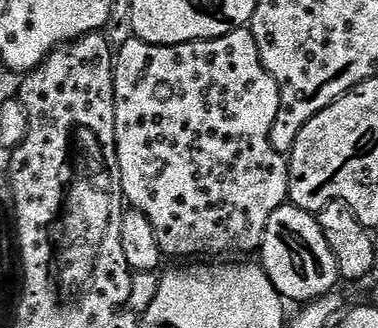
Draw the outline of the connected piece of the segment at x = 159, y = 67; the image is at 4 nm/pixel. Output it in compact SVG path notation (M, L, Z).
M251 27L235 28L233 32L225 36L219 36L217 40L195 40L185 44L148 44L144 40L133 38L119 45L118 51L114 56L114 71L116 73L114 78L114 94L116 95L116 153L118 154L118 166L120 167L124 198L135 211L146 214L146 218L150 218L150 226L154 226L154 238L158 238L158 246L161 253L165 257L177 256L180 259L177 261L180 262L192 262L197 258L244 258L247 257L244 256L247 252L255 253L264 242L266 226L270 226L270 214L274 214L274 210L278 210L282 205L289 203L289 198L288 162L285 153L274 150L274 146L270 142L270 126L274 126L274 118L278 118L278 110L280 109L280 91L278 90L278 82L274 82L272 75L262 67L262 58L258 54L258 42L254 42L254 34Z

